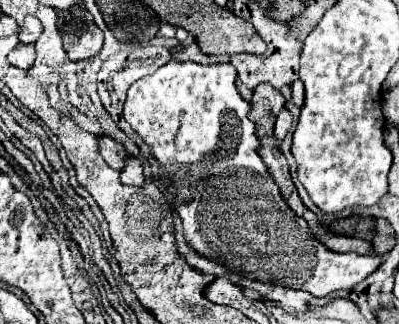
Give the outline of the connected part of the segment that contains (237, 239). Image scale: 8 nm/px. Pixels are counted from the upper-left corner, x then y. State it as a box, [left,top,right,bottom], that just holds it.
[123,60,383,298]

